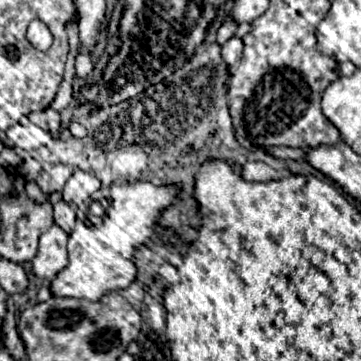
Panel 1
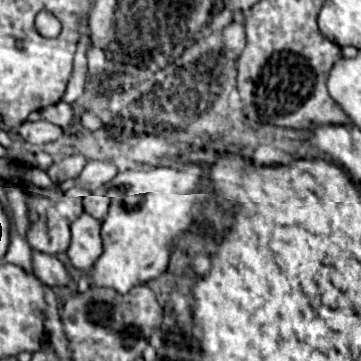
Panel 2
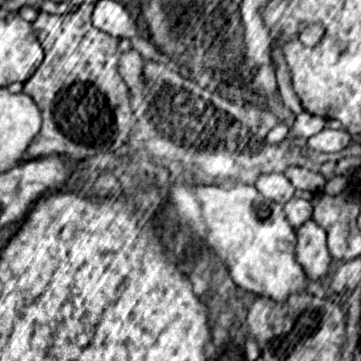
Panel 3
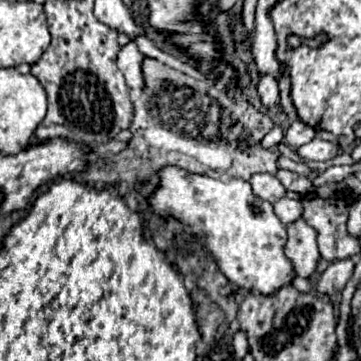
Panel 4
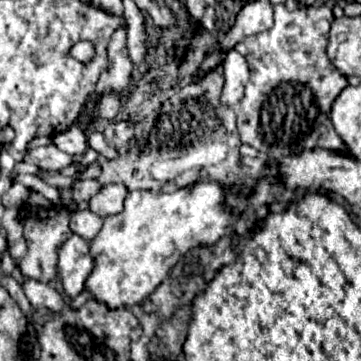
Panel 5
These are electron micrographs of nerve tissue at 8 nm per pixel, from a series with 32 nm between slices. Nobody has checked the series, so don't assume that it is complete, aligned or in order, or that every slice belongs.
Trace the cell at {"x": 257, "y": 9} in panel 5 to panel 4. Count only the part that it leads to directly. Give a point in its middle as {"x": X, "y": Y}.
{"x": 107, "y": 6}

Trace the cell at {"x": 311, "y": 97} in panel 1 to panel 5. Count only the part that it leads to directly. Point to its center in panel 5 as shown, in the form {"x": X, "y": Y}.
{"x": 287, "y": 106}

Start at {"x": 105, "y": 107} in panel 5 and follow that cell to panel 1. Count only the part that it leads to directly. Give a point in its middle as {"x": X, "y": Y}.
{"x": 84, "y": 66}

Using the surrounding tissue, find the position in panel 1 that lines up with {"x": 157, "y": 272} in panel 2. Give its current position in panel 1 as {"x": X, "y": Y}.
{"x": 127, "y": 281}

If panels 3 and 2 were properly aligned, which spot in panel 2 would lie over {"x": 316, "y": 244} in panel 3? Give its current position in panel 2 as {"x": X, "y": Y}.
{"x": 81, "y": 237}

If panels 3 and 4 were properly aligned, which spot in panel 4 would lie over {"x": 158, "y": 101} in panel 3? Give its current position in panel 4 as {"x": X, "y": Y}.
{"x": 156, "y": 94}

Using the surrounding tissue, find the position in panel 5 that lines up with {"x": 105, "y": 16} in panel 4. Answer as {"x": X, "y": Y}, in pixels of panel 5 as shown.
{"x": 261, "y": 26}

